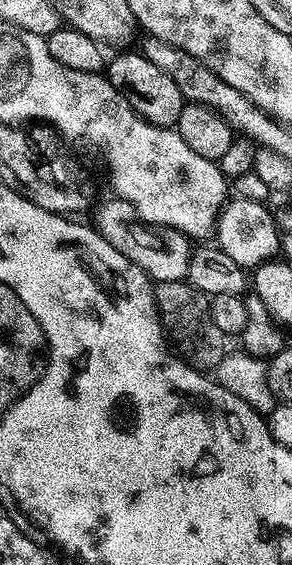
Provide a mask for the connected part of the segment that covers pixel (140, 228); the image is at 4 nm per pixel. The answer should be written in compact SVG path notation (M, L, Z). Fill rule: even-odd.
M114 195L108 196L108 201L96 204L95 221L93 227L109 243L109 247L117 247L125 259L137 263L147 272L152 282L181 281L186 278L188 261L193 252L193 245L189 238L181 231L170 229L167 225L149 225L142 221L135 212L135 208Z

